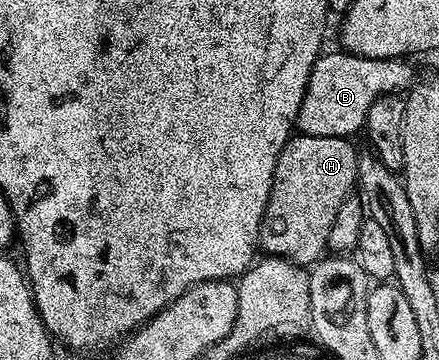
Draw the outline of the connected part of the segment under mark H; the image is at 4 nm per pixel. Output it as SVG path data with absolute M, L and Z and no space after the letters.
M293 134L282 149L282 153L278 153L276 172L260 226L258 247L261 252L272 257L287 259L289 263L297 265L311 265L325 254L330 237L330 225L334 225L338 205L342 205L342 201L350 197L358 183L356 178L358 150L356 151L352 142L351 138Z

